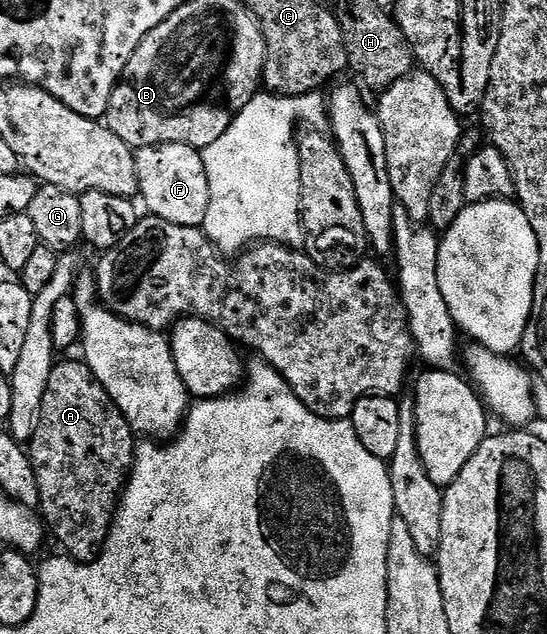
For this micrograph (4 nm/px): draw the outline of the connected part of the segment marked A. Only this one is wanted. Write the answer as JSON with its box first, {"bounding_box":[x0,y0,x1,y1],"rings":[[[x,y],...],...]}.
{"bounding_box":[28,359,136,563],"rings":[[[75,359],[55,362],[28,450],[32,469],[36,473],[36,485],[40,485],[38,507],[49,534],[52,539],[54,535],[55,541],[66,550],[63,552],[69,558],[77,563],[90,563],[98,558],[106,544],[114,514],[118,511],[118,500],[122,497],[130,468],[134,466],[136,432],[120,413],[112,397],[108,397],[100,381],[96,381],[88,364]]]}

